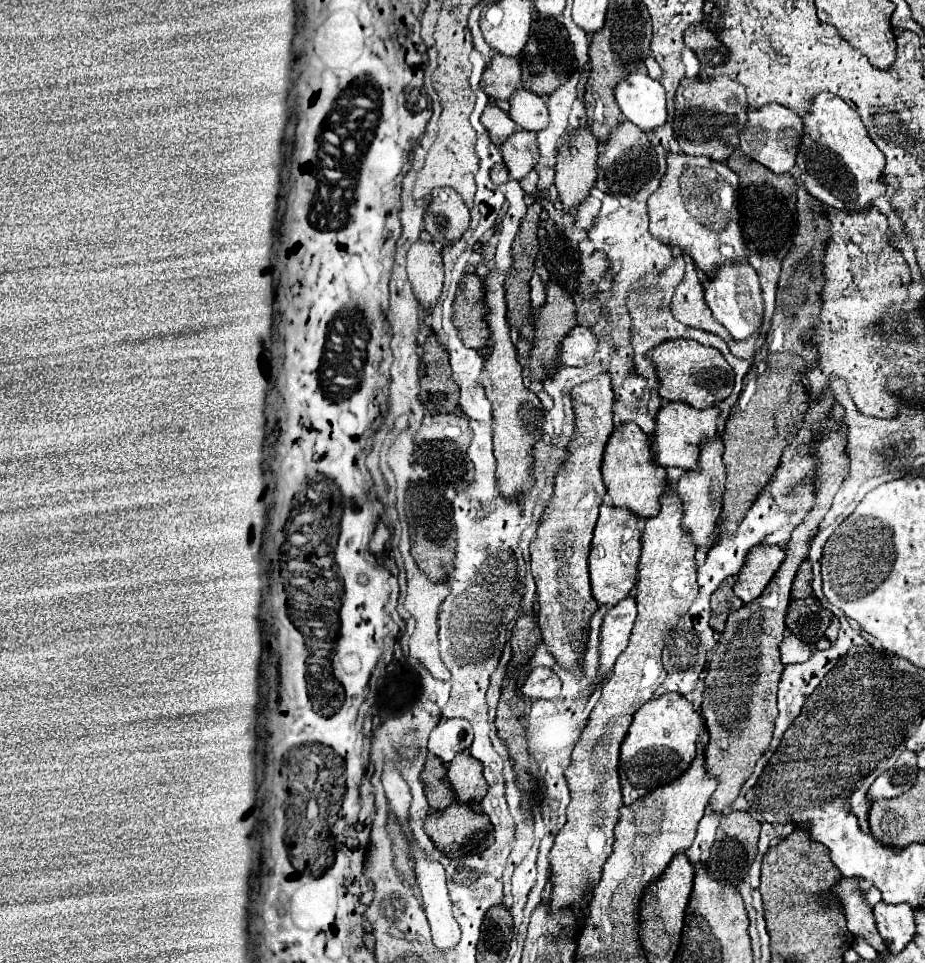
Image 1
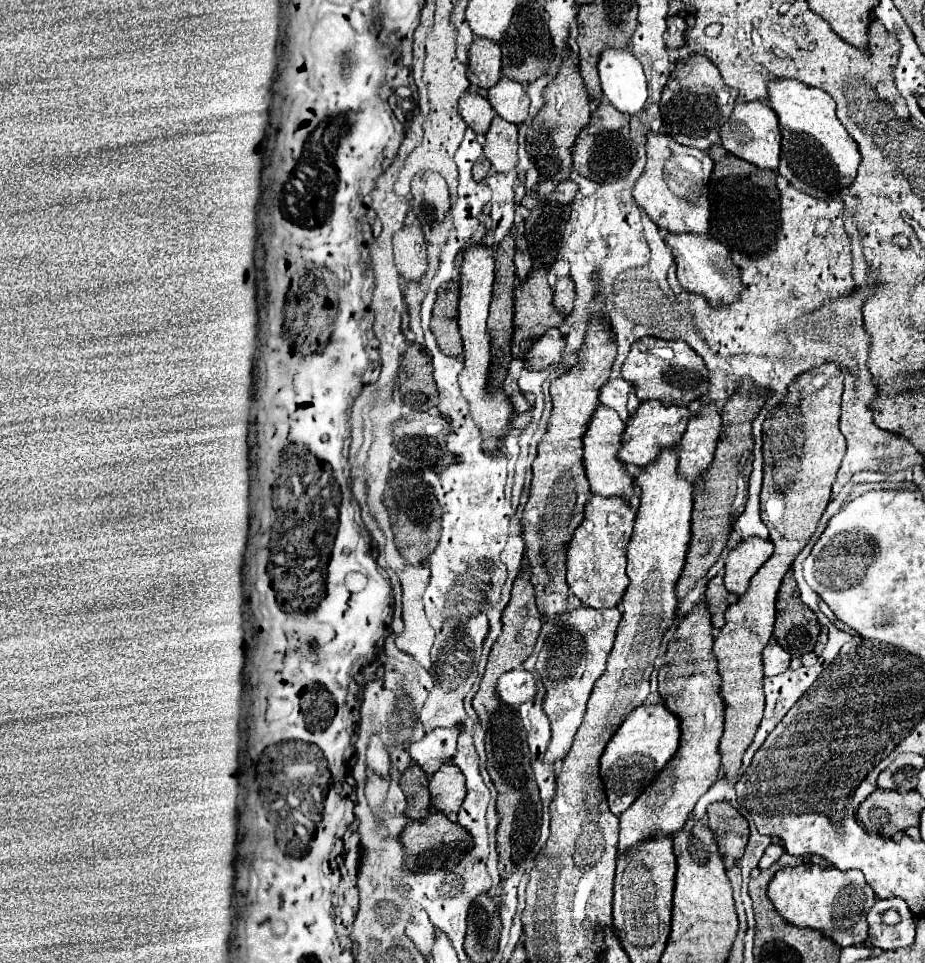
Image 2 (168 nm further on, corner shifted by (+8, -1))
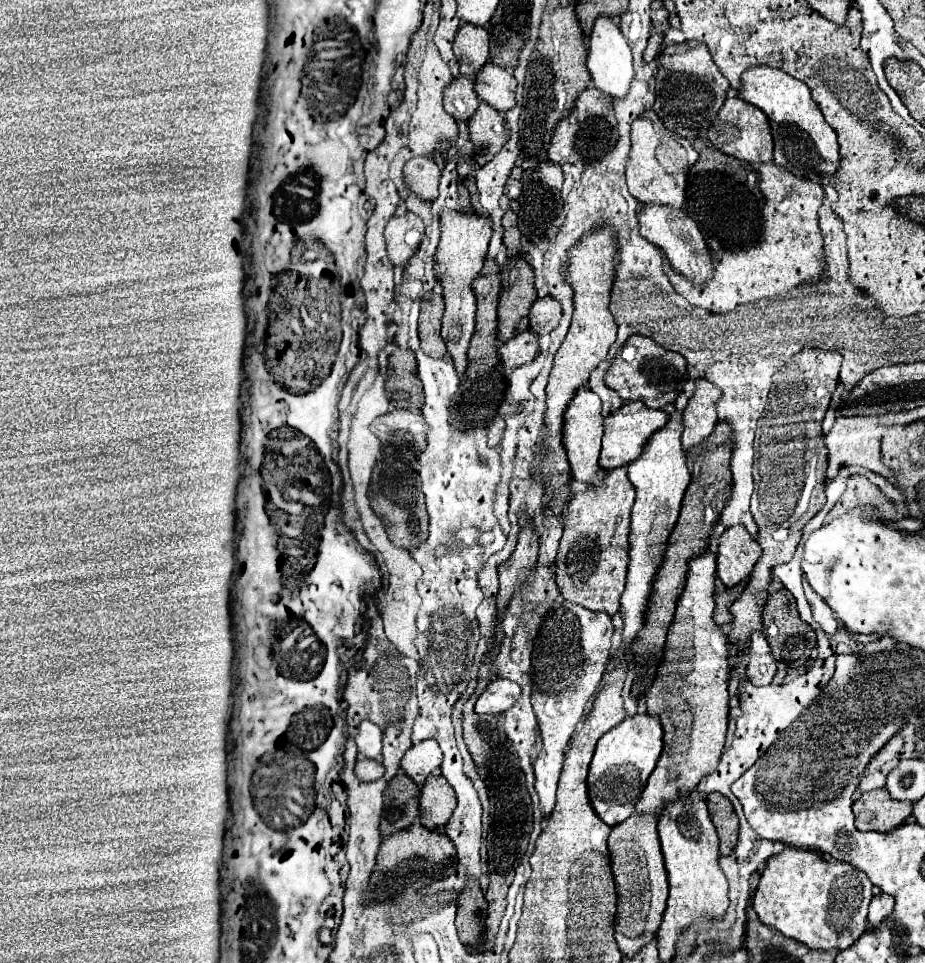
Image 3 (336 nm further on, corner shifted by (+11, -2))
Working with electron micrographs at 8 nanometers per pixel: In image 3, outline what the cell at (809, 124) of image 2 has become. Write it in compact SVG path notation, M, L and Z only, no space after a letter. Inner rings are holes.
M756 66L742 74L740 98L766 112L774 136L774 164L788 168L794 176L814 178L814 174L836 174L840 168L840 146L836 130L824 120L820 106L812 100L804 82L786 76L770 66Z

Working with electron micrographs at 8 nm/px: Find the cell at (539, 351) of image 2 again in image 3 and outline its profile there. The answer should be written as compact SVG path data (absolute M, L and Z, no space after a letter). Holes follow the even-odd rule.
M522 332L498 348L504 366L520 368L530 364L538 356L538 336L534 332Z

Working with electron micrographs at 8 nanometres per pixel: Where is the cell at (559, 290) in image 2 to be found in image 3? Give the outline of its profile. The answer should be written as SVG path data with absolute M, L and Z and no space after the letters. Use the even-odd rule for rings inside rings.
M544 296L544 298L536 300L532 306L530 328L532 328L532 332L544 336L556 328L556 324L560 322L560 316L562 316L560 302L556 302L556 298L552 298L552 296Z

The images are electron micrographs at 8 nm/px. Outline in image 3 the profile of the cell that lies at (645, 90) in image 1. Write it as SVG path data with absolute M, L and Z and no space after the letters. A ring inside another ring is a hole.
M598 18L592 34L590 34L590 44L588 44L588 60L586 66L590 70L590 76L594 80L594 86L604 92L610 98L624 98L630 90L630 82L634 78L634 66L632 66L632 52L622 36L620 28L616 22L608 18Z

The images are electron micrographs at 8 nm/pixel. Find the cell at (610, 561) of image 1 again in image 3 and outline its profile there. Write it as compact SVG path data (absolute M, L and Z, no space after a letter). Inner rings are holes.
M626 468L612 470L600 484L576 494L568 504L564 534L556 556L556 584L568 602L588 610L616 614L626 582L628 532L634 506L634 488L628 482Z

